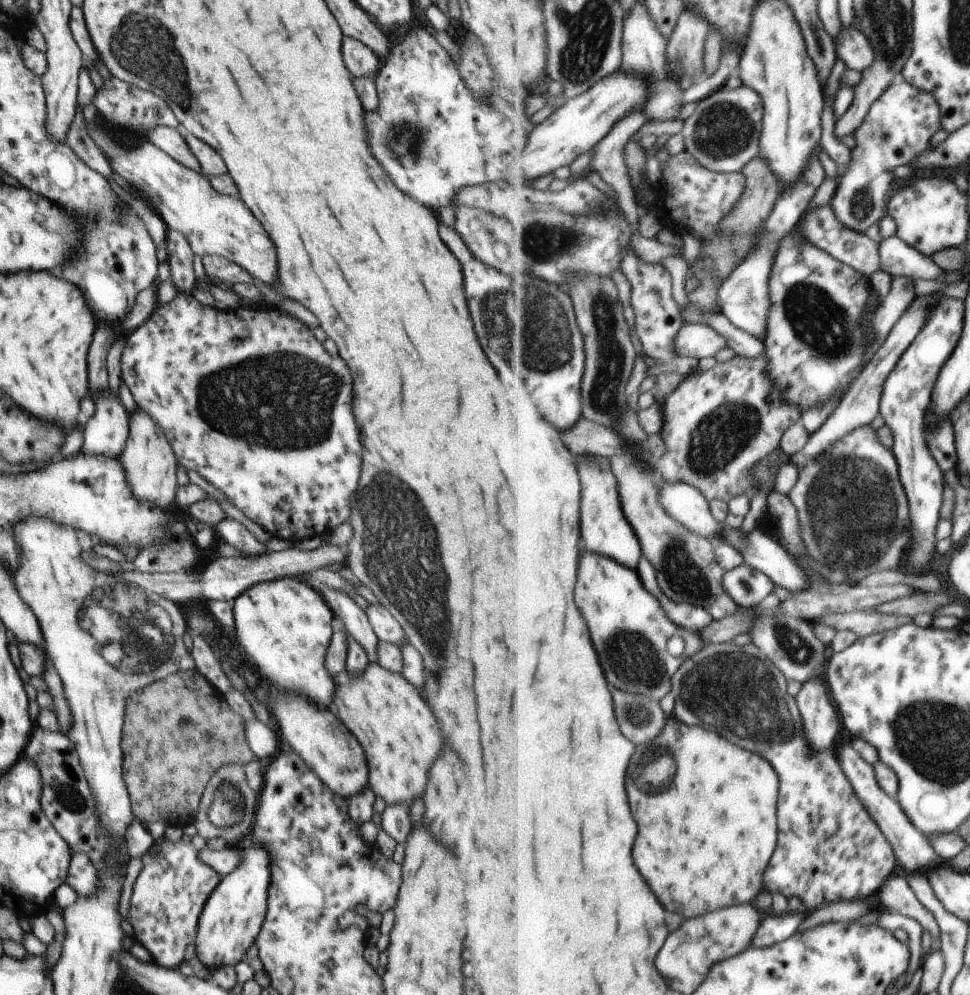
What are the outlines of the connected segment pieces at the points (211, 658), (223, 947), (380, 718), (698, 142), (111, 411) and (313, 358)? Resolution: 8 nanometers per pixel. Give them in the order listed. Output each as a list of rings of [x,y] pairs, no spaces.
[[[197,635],[192,638],[193,645],[190,650],[194,662],[194,668],[208,682],[209,686],[218,690],[223,695],[224,692],[230,691],[232,682],[222,669],[220,660],[216,657],[214,650],[208,645],[208,642]]]
[[[244,842],[244,856],[237,867],[221,877],[208,896],[198,916],[194,947],[199,962],[209,973],[218,967],[234,967],[254,944],[266,911],[266,892],[269,878],[269,857],[259,846]]]
[[[369,661],[360,673],[349,675],[345,684],[334,684],[331,710],[363,748],[368,768],[367,786],[387,805],[411,802],[423,794],[427,770],[441,748],[439,726],[425,698],[402,674]]]
[[[722,86],[697,102],[693,114],[684,121],[686,150],[709,170],[736,173],[760,155],[760,137],[764,121],[764,102],[751,87],[729,90]]]
[[[109,388],[92,396],[94,414],[83,428],[81,452],[119,455],[128,437],[130,419],[119,397]]]
[[[176,294],[169,303],[157,305],[141,326],[126,334],[120,356],[120,369],[120,378],[127,385],[136,406],[144,410],[152,421],[161,427],[165,438],[168,438],[176,463],[186,470],[199,474],[201,478],[223,492],[239,512],[255,524],[261,525],[271,537],[293,543],[311,536],[320,537],[334,530],[335,526],[349,522],[351,496],[356,492],[361,466],[359,428],[351,414],[351,376],[343,360],[339,356],[329,356],[305,324],[301,324],[301,330],[299,330],[299,320],[295,317],[265,304],[260,306],[241,304],[235,309],[227,308],[222,311],[198,304],[192,296]]]

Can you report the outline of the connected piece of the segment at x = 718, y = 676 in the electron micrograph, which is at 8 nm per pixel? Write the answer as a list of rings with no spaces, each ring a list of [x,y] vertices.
[[[753,641],[711,644],[686,658],[672,678],[673,716],[684,723],[701,726],[769,759],[780,777],[781,842],[773,862],[767,866],[765,888],[769,892],[797,896],[809,910],[839,898],[861,901],[879,892],[900,865],[894,846],[857,796],[841,766],[834,747],[816,751],[808,739],[798,700],[788,689],[785,673]]]

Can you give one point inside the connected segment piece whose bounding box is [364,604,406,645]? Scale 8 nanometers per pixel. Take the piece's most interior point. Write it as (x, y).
(386, 628)

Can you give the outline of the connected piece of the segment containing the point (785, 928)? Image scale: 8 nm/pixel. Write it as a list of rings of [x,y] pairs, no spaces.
[[[773,912],[764,915],[762,925],[752,942],[753,946],[770,947],[791,938],[799,930],[803,918],[806,919],[807,916],[808,914],[805,916],[803,914],[777,915]]]

